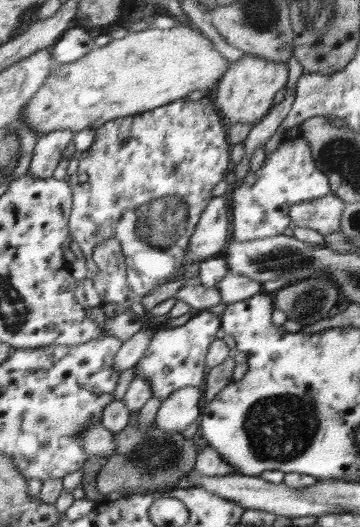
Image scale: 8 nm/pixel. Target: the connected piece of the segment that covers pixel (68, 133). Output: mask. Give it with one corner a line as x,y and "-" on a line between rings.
68,129
41,135
32,150
27,173
39,179
51,179
62,157
62,150
72,142
75,135
76,132

